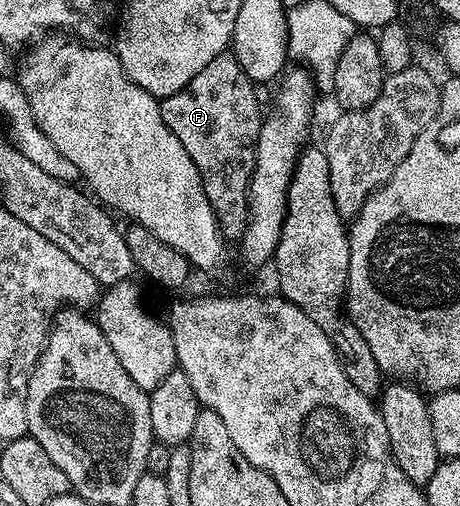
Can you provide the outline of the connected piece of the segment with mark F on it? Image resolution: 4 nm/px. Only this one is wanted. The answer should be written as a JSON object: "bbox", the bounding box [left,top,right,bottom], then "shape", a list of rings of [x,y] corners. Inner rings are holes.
{"bbox":[161,54,265,241],"shape":[[[234,54],[218,55],[181,89],[161,100],[165,125],[185,145],[185,153],[197,165],[203,178],[205,197],[215,211],[219,229],[227,241],[243,234],[249,218],[249,189],[255,168],[255,150],[263,128],[265,112],[259,108],[256,84],[241,69]]]}

